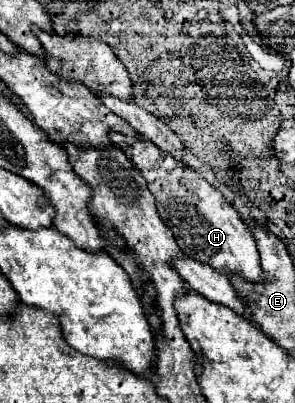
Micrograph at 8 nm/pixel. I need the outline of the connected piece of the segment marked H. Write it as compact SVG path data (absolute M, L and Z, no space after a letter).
M110 132L110 140L114 146L124 150L124 154L146 178L148 190L156 198L156 208L162 222L172 230L180 250L186 256L200 260L220 270L222 274L242 274L246 280L252 282L264 280L252 232L240 220L240 214L234 210L234 206L228 204L226 198L212 184L208 184L194 168L176 162L172 156L156 148L146 138L132 138L120 132Z

